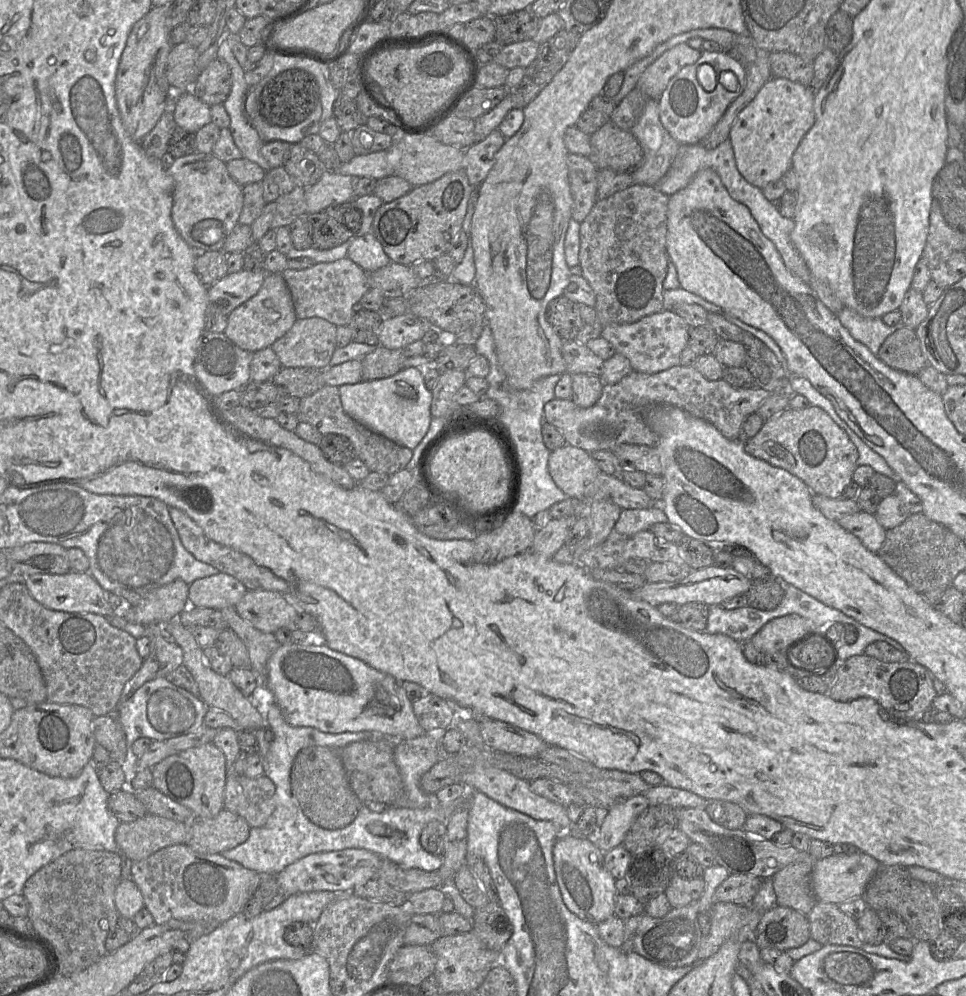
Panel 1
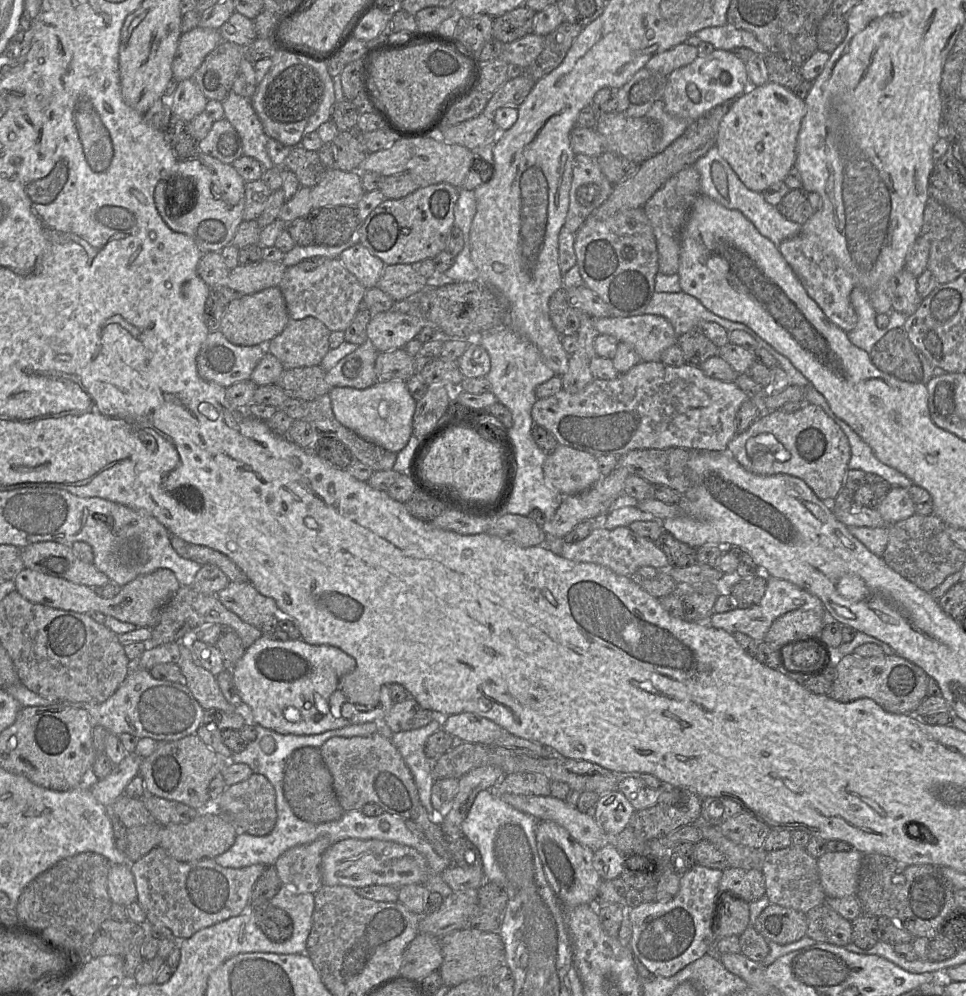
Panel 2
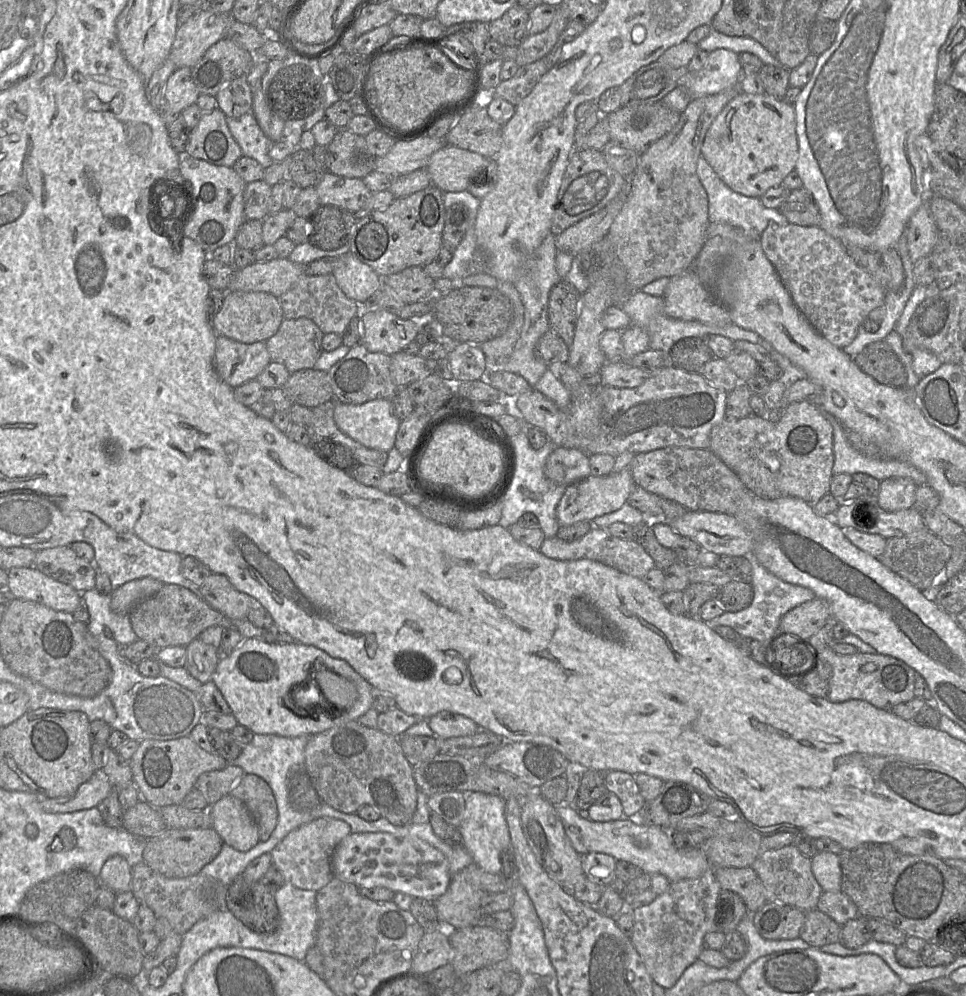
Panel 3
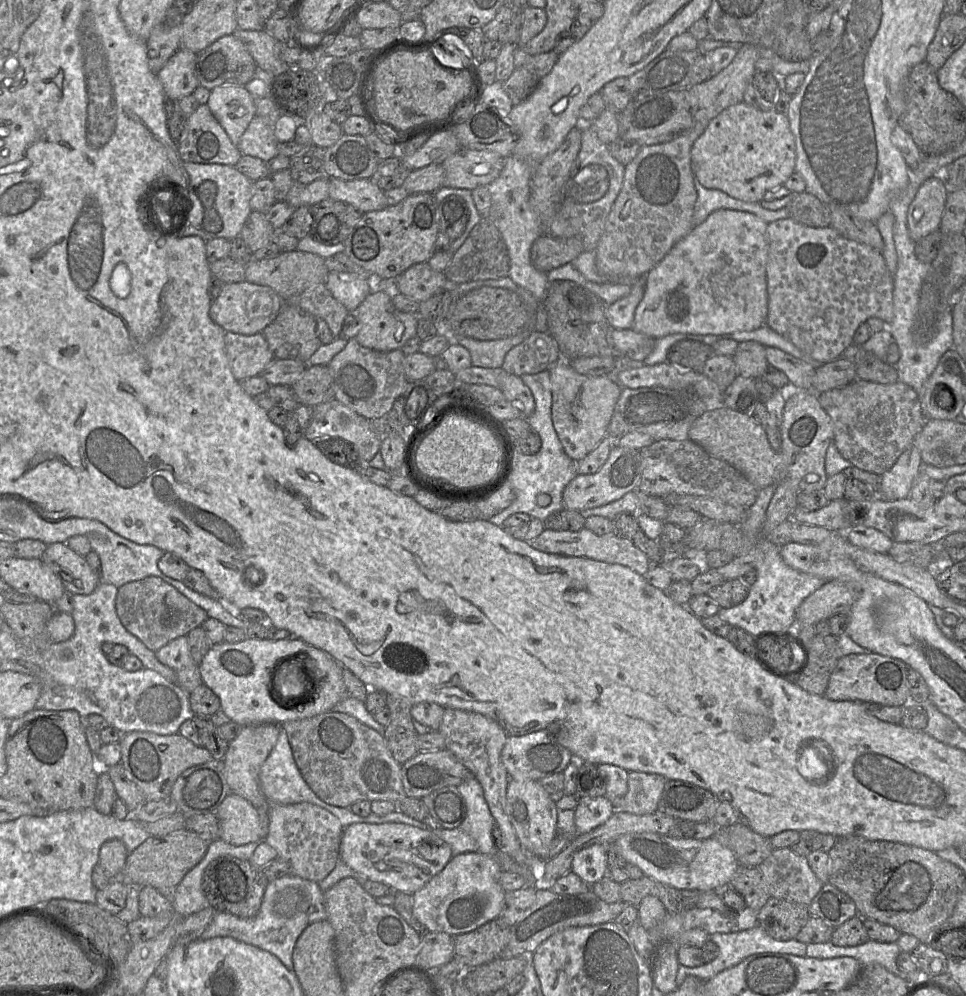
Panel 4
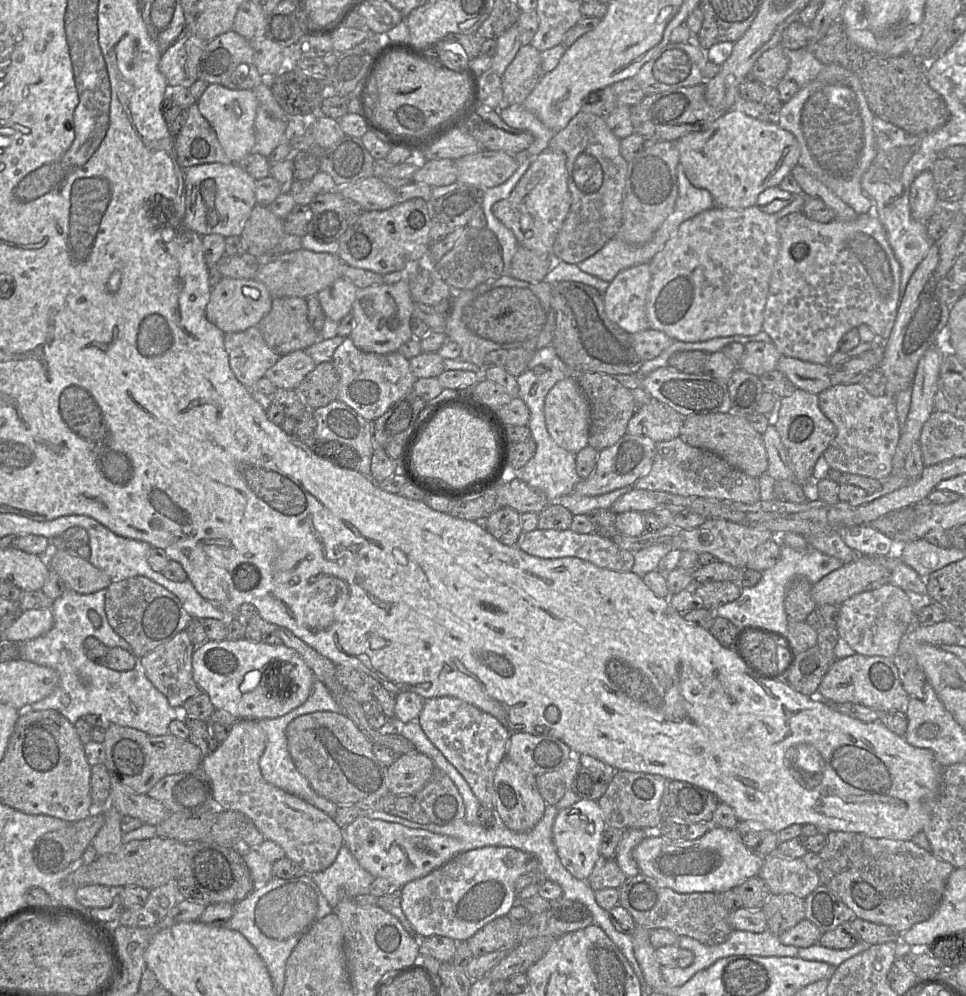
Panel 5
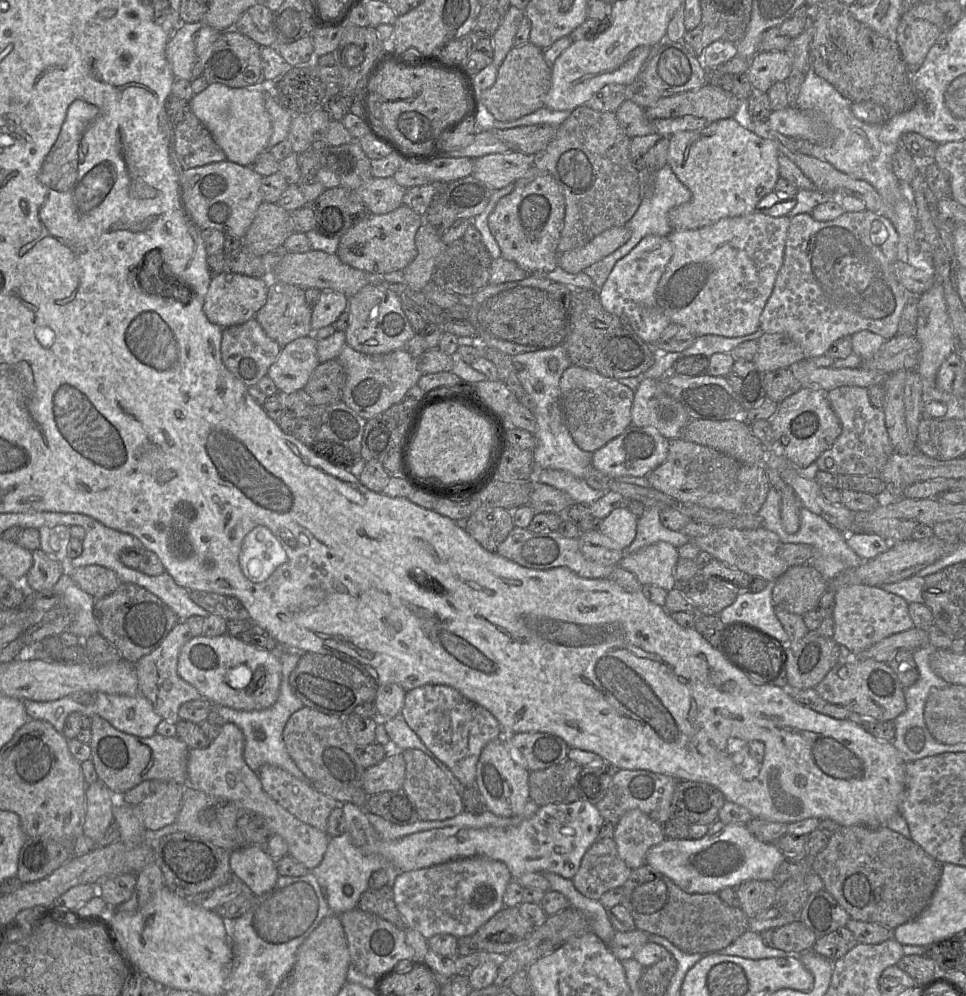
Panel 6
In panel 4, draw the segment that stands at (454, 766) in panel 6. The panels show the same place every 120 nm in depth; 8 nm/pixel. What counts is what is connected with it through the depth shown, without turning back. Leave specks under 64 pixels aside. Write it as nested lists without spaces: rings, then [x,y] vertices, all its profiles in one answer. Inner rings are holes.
[[[445,708],[437,730],[445,739],[445,749],[450,751],[475,777],[483,788],[491,815],[502,832],[502,851],[520,865],[526,865],[526,852],[506,813],[506,792],[510,777],[501,761],[501,752],[508,734],[491,718],[476,712]]]

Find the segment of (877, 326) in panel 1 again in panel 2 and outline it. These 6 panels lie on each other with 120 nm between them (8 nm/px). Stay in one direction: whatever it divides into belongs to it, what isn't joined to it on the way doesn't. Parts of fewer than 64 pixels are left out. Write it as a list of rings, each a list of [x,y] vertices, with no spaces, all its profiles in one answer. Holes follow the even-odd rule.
[[[854,287],[850,300],[857,315],[857,323],[847,333],[848,338],[853,345],[869,354],[873,346],[890,330],[877,327],[875,320],[877,313],[871,305],[867,291],[863,287]]]

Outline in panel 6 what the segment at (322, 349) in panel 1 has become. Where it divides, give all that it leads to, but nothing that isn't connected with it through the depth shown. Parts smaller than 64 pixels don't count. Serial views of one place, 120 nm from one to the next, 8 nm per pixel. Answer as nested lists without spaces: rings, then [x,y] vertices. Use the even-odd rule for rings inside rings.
[[[268,279],[266,302],[254,318],[281,347],[297,338],[313,335],[312,307],[306,302],[305,290]]]

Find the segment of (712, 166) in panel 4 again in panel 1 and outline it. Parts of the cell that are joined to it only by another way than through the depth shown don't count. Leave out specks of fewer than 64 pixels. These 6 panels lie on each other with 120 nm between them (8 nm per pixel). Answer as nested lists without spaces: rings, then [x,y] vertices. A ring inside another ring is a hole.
[[[770,78],[738,114],[729,134],[737,169],[760,189],[792,169],[792,157],[815,121],[814,96],[805,85],[786,78]]]

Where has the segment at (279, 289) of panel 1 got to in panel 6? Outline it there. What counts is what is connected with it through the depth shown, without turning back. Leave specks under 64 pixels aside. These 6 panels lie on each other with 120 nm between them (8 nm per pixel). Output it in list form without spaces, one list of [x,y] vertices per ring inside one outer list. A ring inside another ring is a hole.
[[[224,271],[211,279],[205,296],[203,311],[211,323],[220,326],[224,330],[254,318],[265,304],[267,294],[268,279]]]

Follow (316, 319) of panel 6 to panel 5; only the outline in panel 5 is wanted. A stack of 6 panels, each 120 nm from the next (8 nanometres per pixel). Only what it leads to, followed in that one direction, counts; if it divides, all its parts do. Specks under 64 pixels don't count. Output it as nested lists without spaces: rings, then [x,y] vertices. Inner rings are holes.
[[[339,278],[317,294],[327,319],[340,322],[351,313],[358,288],[348,279]]]

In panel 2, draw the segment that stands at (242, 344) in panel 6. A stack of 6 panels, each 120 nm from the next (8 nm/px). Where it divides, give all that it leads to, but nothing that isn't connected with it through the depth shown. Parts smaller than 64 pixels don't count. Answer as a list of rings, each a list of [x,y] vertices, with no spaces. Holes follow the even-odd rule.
[[[219,330],[210,331],[197,356],[197,370],[201,378],[226,389],[237,382],[250,379],[253,370],[265,354],[264,345],[236,345],[229,342]]]

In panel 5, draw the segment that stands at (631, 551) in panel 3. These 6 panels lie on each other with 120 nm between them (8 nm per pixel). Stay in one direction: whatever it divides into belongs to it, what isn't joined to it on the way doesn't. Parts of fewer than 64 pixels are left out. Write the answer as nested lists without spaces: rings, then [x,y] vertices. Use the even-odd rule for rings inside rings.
[[[541,530],[522,532],[516,546],[525,553],[542,559],[574,557],[594,564],[597,567],[615,572],[631,572],[634,553],[620,549],[612,539],[597,533],[580,534],[568,530]]]

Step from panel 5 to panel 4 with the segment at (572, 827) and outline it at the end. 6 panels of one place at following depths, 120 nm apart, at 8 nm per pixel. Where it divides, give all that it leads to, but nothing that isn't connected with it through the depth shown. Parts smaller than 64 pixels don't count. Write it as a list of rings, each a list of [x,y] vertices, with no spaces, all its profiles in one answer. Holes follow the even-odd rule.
[[[606,796],[578,800],[574,815],[576,835],[588,833],[603,825],[614,812],[615,809]],[[595,844],[575,853],[571,871],[588,885],[600,881],[608,873],[607,851],[609,845]]]

